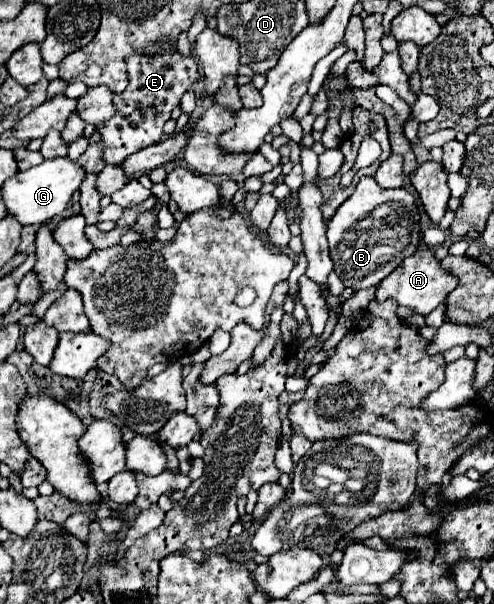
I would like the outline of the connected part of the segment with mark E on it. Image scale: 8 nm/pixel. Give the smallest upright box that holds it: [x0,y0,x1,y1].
[96,52,198,164]

